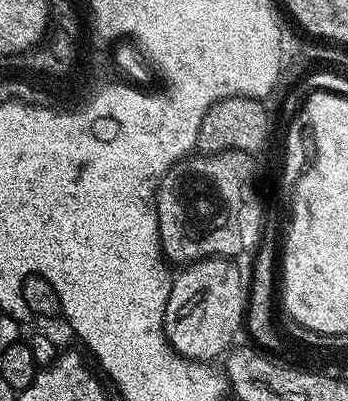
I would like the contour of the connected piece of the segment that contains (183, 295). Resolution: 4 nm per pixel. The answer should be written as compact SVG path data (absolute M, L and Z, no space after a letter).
M199 258L172 278L163 331L167 341L182 357L209 363L232 346L231 341L245 319L247 298L245 275L235 264L230 258Z

